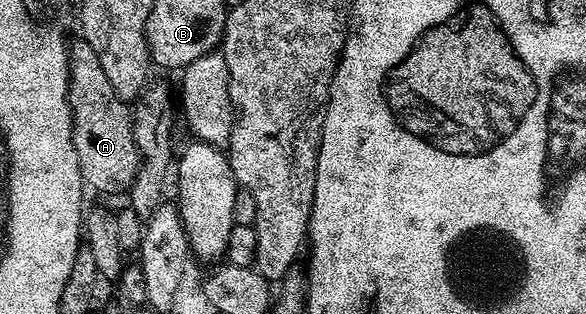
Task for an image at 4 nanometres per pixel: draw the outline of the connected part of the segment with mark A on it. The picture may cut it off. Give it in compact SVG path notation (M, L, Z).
M83 41L73 42L70 47L68 100L72 110L72 140L85 184L104 195L127 192L141 163L132 128L133 112L114 85L110 85L102 70L102 61L98 61L98 53Z

